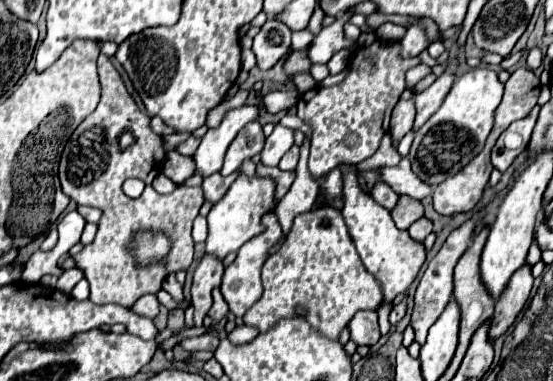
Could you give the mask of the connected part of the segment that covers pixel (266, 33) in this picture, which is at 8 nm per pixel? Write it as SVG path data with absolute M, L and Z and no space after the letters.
M265 21L253 39L253 53L261 69L271 69L291 49L291 29L281 21Z

